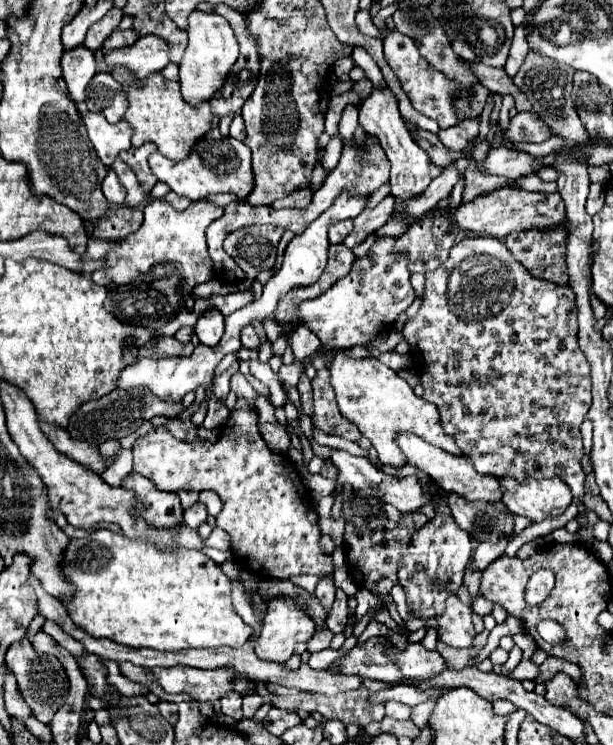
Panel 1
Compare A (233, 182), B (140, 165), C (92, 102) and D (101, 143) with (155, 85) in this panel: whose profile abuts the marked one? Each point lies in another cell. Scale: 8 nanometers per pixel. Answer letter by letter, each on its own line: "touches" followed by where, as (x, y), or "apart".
A: touches (190, 151)
B: touches (147, 142)
C: touches (128, 101)
D: touches (133, 131)

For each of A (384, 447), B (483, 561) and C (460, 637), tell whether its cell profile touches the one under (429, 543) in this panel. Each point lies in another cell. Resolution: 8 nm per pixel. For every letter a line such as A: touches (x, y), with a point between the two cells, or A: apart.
A: apart
B: touches (472, 555)
C: touches (445, 603)

